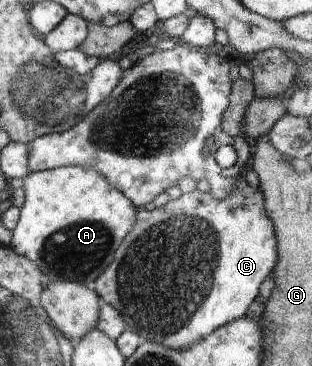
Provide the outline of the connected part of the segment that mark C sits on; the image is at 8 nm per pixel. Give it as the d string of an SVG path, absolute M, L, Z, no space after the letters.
M242 176L236 183L235 189L230 193L230 196L223 199L217 199L211 191L205 193L196 188L193 191L182 193L178 199L171 199L162 208L158 207L151 211L145 208L137 209L134 226L123 238L120 248L116 250L114 262L111 262L108 268L96 280L93 280L91 287L100 296L101 301L108 303L122 315L124 322L127 324L126 328L131 328L133 331L138 332L146 341L154 341L178 350L195 345L223 324L228 324L233 320L248 316L250 304L258 296L263 280L268 276L272 276L277 260L277 238L272 221L265 212L262 191L258 187L250 186L244 176Z

